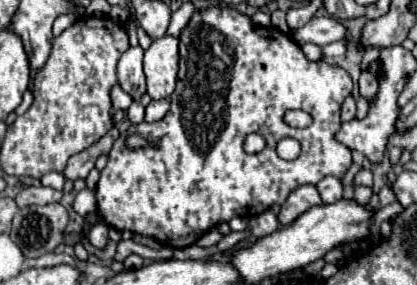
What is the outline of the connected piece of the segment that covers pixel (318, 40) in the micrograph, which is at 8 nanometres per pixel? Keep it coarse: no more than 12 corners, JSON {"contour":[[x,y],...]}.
{"contour":[[312,18],[296,30],[296,44],[342,40],[346,28],[334,18]]}

